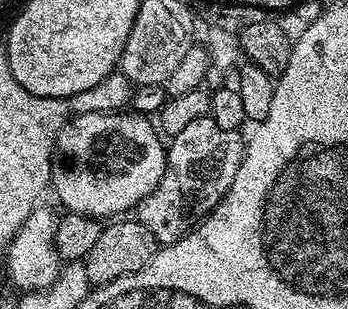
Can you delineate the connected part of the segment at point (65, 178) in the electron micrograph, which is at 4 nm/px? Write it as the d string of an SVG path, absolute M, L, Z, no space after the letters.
M117 111L115 113L78 113L64 125L64 130L58 135L56 147L54 150L54 164L52 167L52 180L50 182L51 192L56 192L56 197L65 206L67 212L77 213L78 215L86 215L97 219L116 219L127 211L135 210L140 202L146 199L146 195L150 195L150 191L154 191L154 187L158 187L158 183L162 179L162 175L166 169L166 152L165 142L162 140L161 134L158 132L157 126L148 122L149 118L139 111Z

